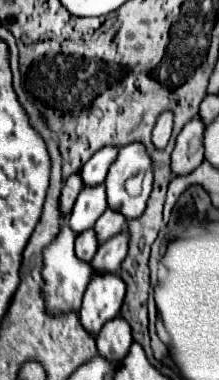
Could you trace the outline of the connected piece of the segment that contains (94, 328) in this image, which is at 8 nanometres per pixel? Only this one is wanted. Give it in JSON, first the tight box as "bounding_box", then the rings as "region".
{"bounding_box":[79,274,125,336],"region":[[[117,274],[93,276],[89,292],[85,292],[85,300],[79,312],[83,330],[91,336],[97,336],[103,324],[119,316],[123,296],[125,284]]]}

